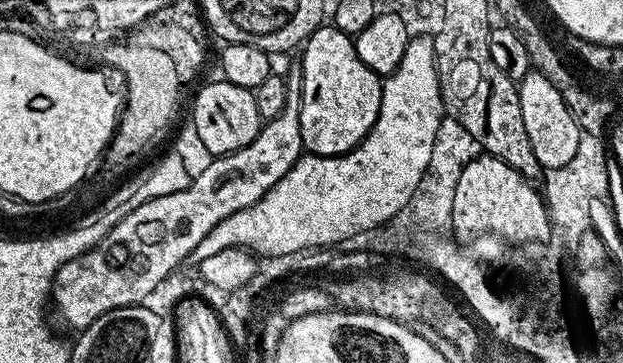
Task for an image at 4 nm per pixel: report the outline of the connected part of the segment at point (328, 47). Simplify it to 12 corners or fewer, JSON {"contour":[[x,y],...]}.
{"contour":[[331,23],[302,46],[302,139],[339,157],[374,127],[382,77]]}

